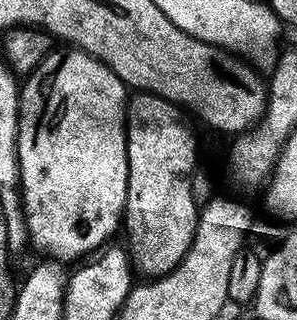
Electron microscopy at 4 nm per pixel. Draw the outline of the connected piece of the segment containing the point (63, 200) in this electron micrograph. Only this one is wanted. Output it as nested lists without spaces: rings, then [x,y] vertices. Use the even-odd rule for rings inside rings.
[[[71,50],[71,53],[59,64],[59,69],[54,72],[48,66],[40,67],[38,70],[26,77],[22,85],[19,97],[19,133],[17,134],[17,158],[21,166],[21,192],[23,194],[23,209],[27,219],[27,238],[32,249],[44,252],[44,257],[54,261],[68,262],[67,260],[82,261],[99,251],[108,243],[107,240],[115,231],[120,231],[123,224],[123,207],[127,197],[127,101],[129,89],[113,70],[109,70],[107,64],[102,64],[97,57],[91,56],[82,50]],[[43,84],[51,84],[47,97],[43,100]]]

